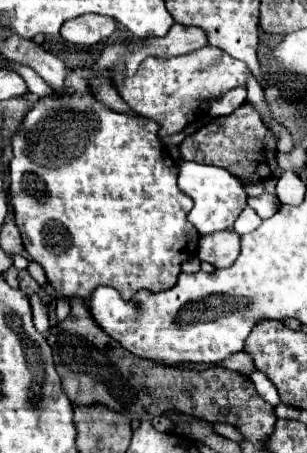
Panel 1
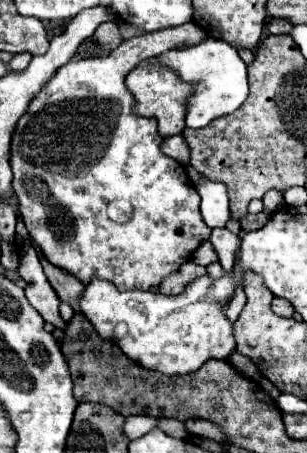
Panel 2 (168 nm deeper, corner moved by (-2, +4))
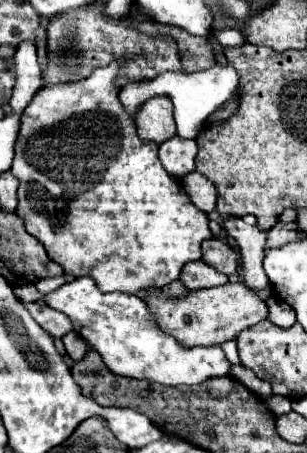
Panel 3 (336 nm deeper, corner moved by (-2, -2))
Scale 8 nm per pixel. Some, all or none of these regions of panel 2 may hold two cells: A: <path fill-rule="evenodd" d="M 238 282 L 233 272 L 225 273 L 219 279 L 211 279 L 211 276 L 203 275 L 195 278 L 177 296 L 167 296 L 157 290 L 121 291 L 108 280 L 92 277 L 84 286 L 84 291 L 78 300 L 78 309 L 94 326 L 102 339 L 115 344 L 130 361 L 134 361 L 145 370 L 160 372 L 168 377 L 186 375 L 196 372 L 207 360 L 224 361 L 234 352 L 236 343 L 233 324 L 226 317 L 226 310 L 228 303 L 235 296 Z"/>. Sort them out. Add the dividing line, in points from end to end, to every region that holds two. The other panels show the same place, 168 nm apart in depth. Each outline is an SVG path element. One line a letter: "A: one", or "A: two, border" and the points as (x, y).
A: one

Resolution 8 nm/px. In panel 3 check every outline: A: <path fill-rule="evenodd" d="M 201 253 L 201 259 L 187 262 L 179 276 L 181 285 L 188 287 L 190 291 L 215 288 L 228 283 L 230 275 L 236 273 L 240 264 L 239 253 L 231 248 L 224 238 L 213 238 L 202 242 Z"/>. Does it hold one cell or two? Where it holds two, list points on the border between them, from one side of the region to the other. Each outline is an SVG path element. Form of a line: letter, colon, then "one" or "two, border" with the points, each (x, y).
A: two, border (200, 259), (215, 268), (229, 276)

